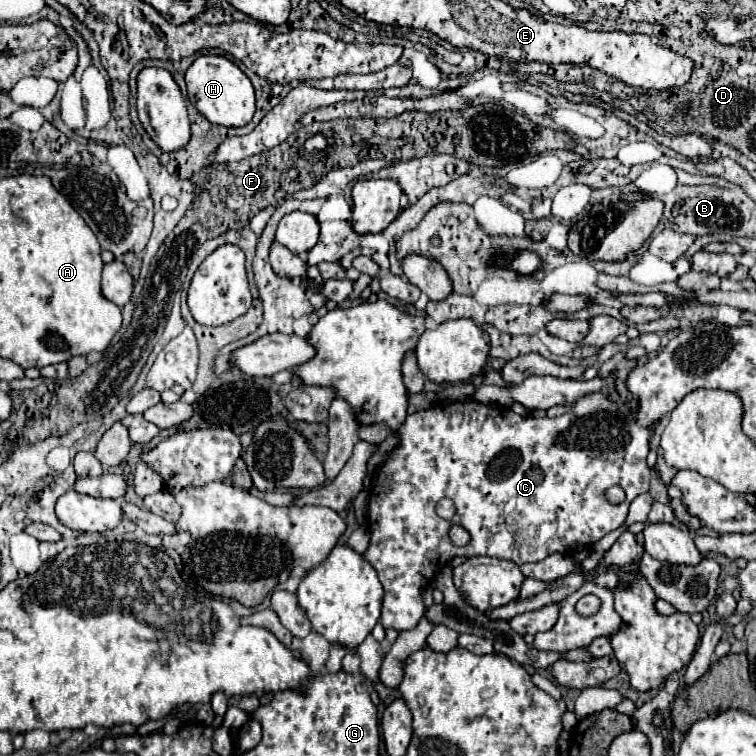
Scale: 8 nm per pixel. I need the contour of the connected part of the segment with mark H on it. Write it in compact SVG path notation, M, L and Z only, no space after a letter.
M201 55L185 73L187 97L193 107L215 125L223 127L243 127L251 121L255 113L255 91L249 77L227 57L221 55Z

